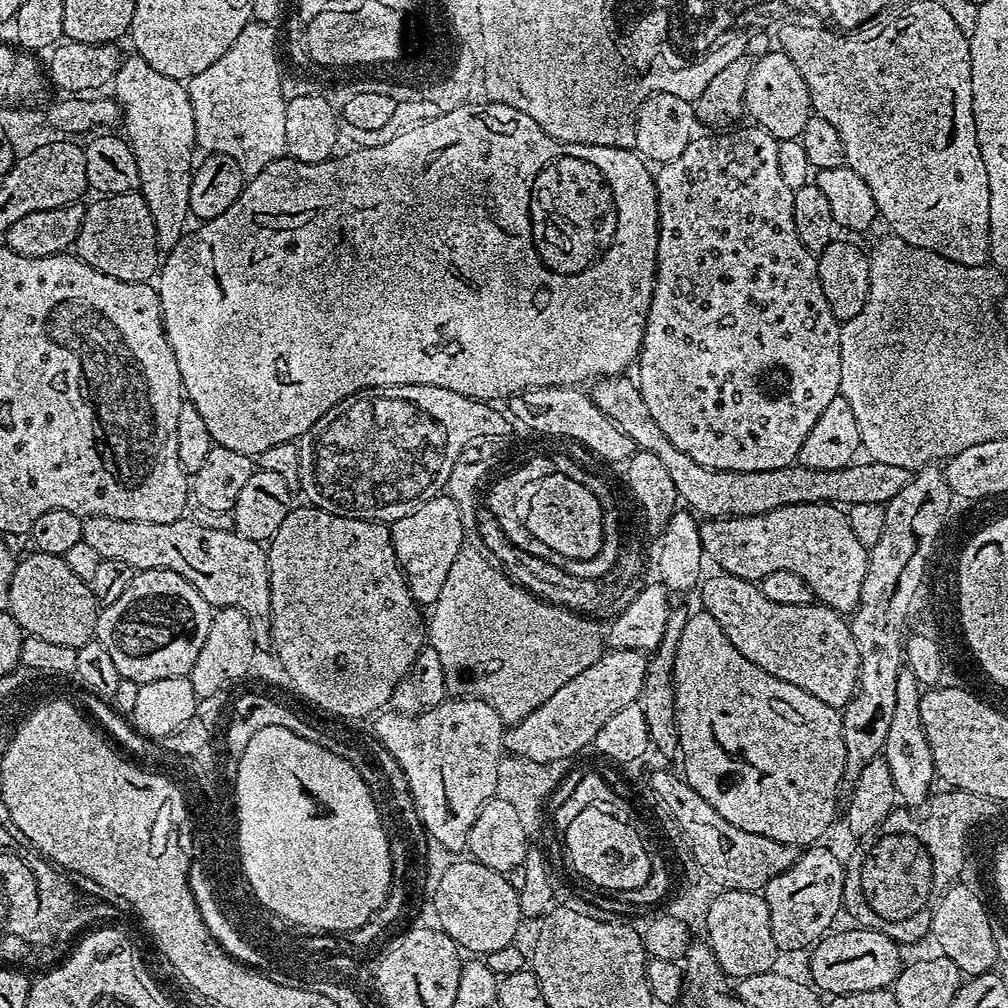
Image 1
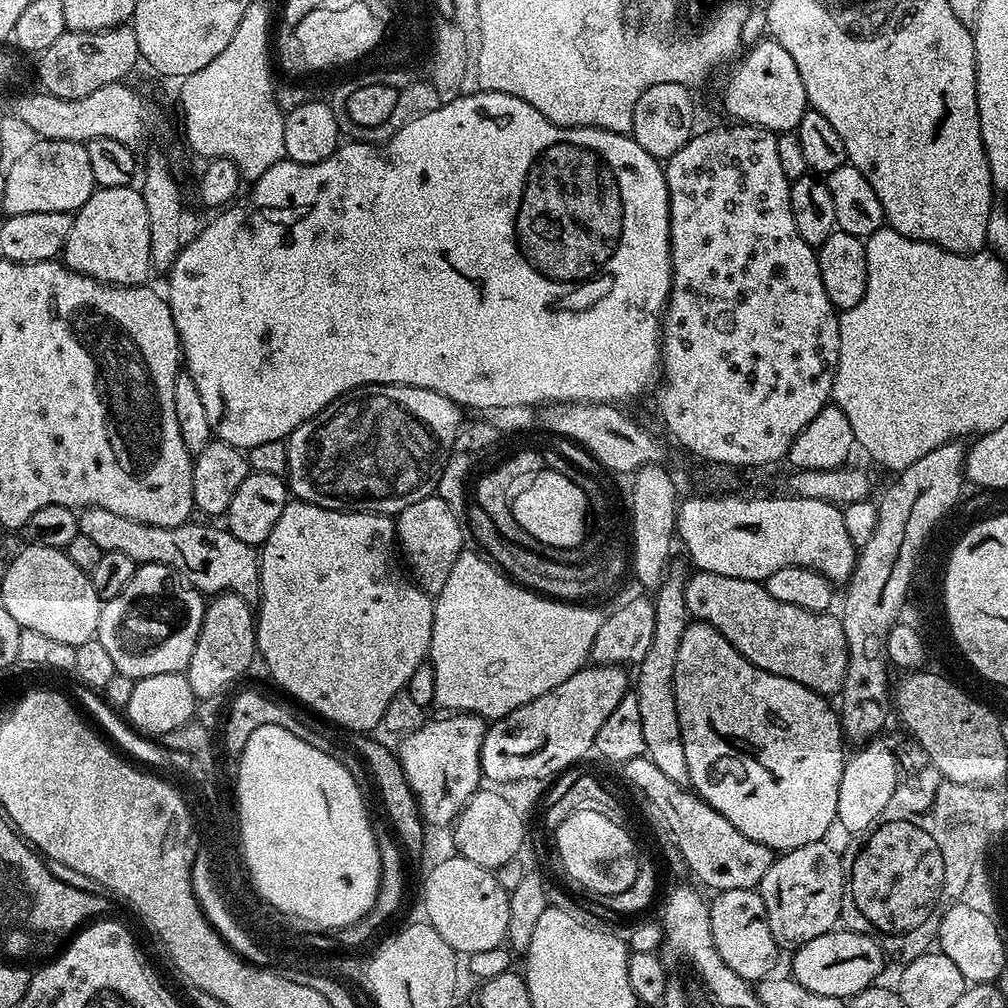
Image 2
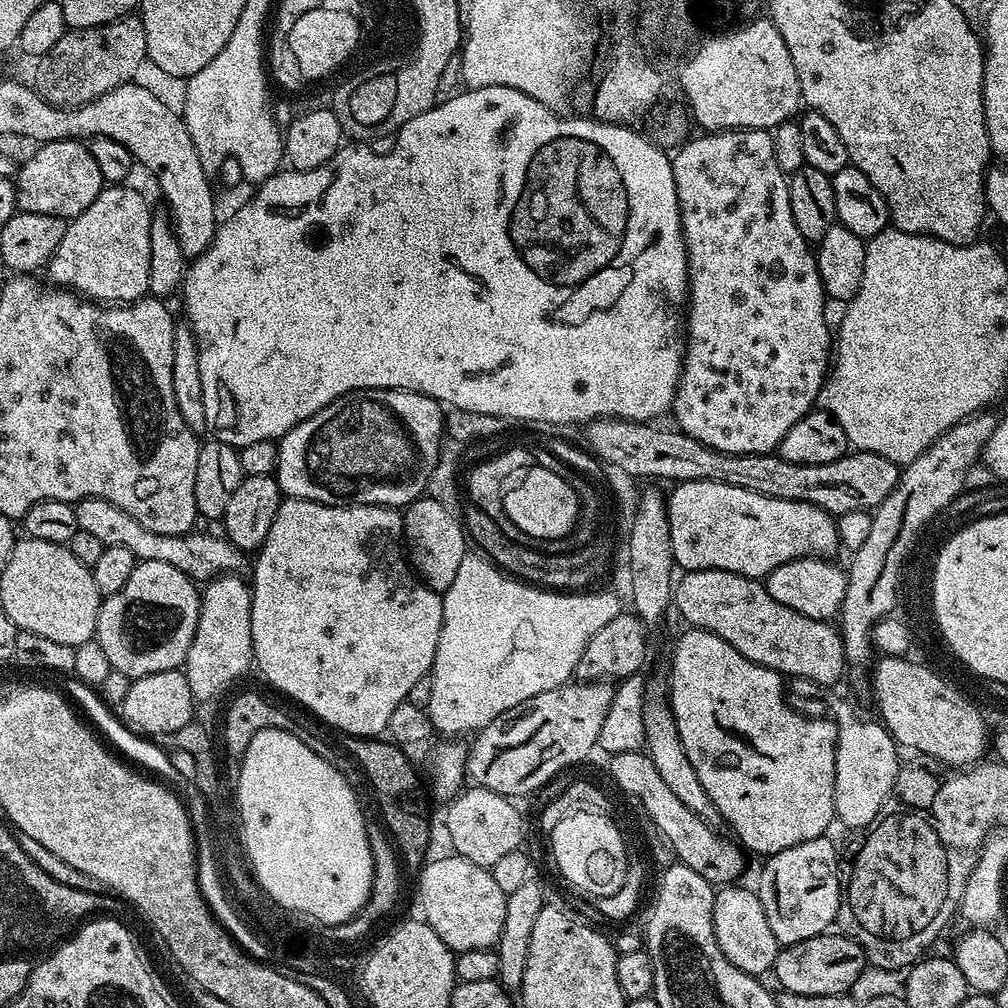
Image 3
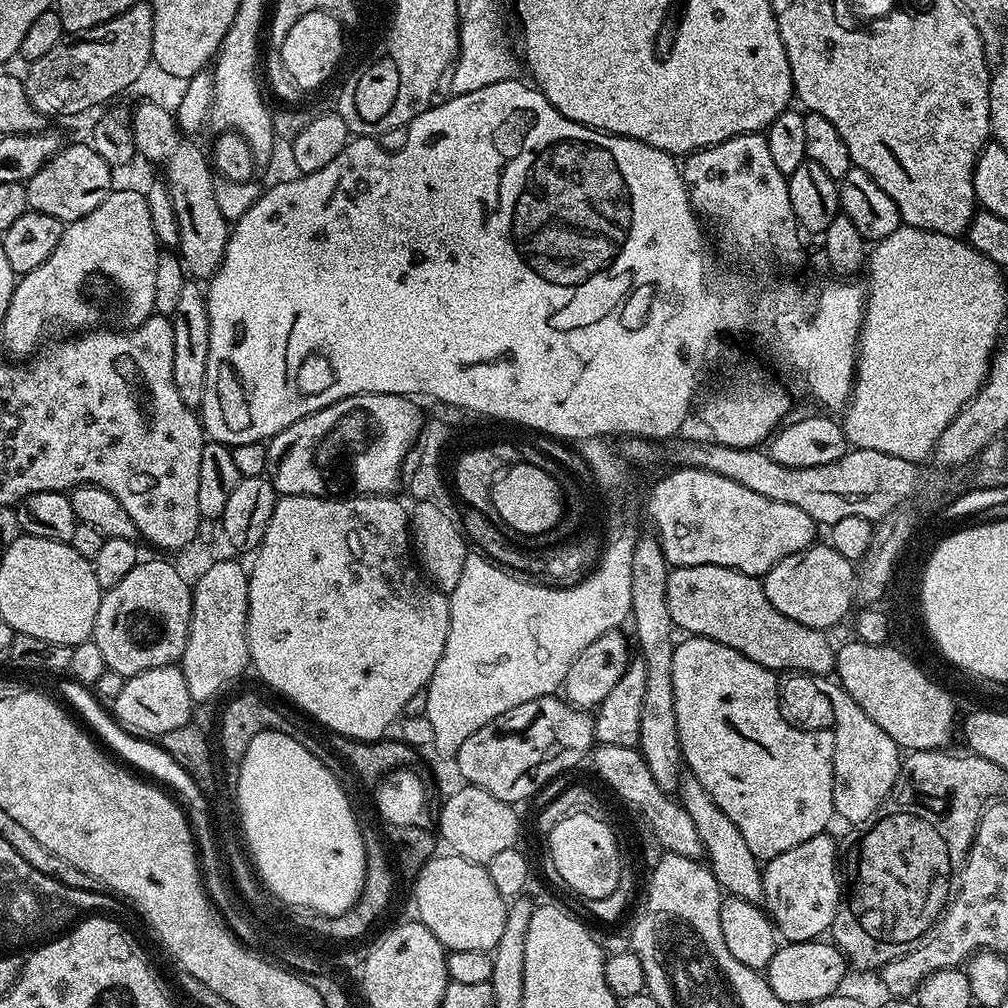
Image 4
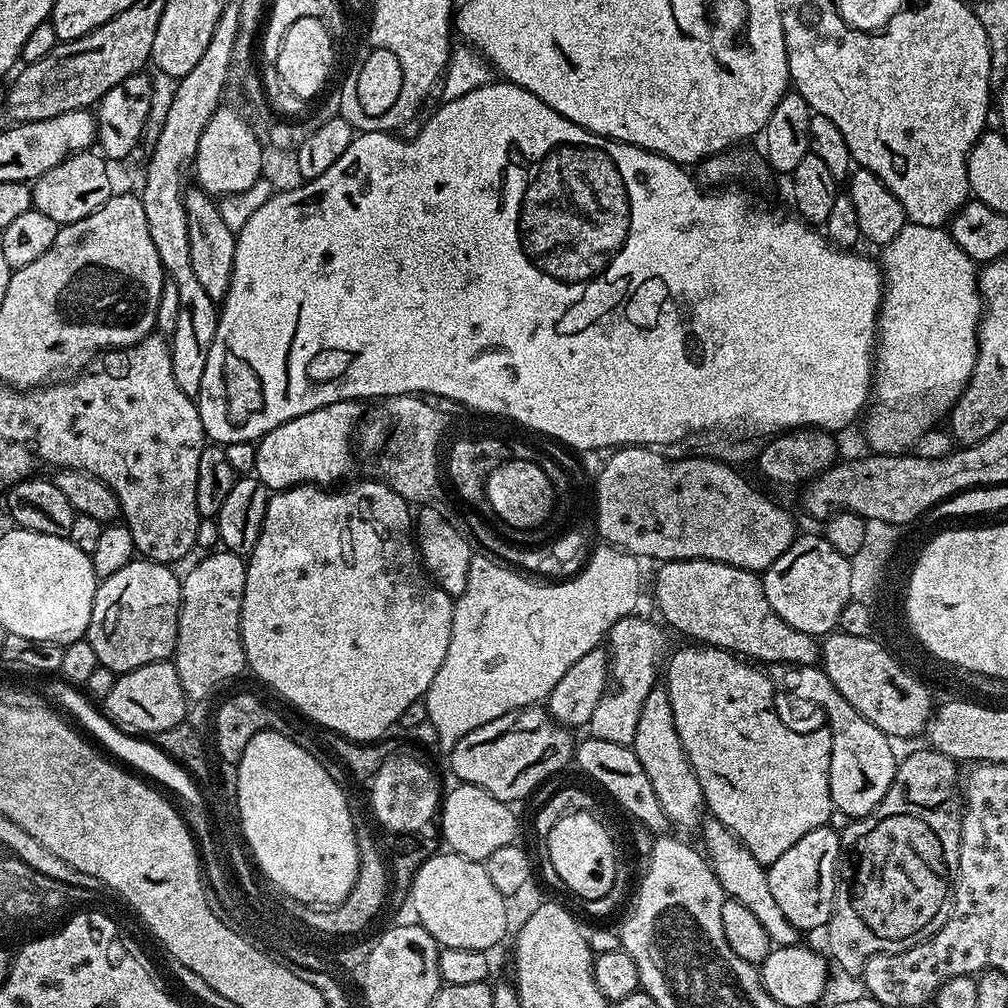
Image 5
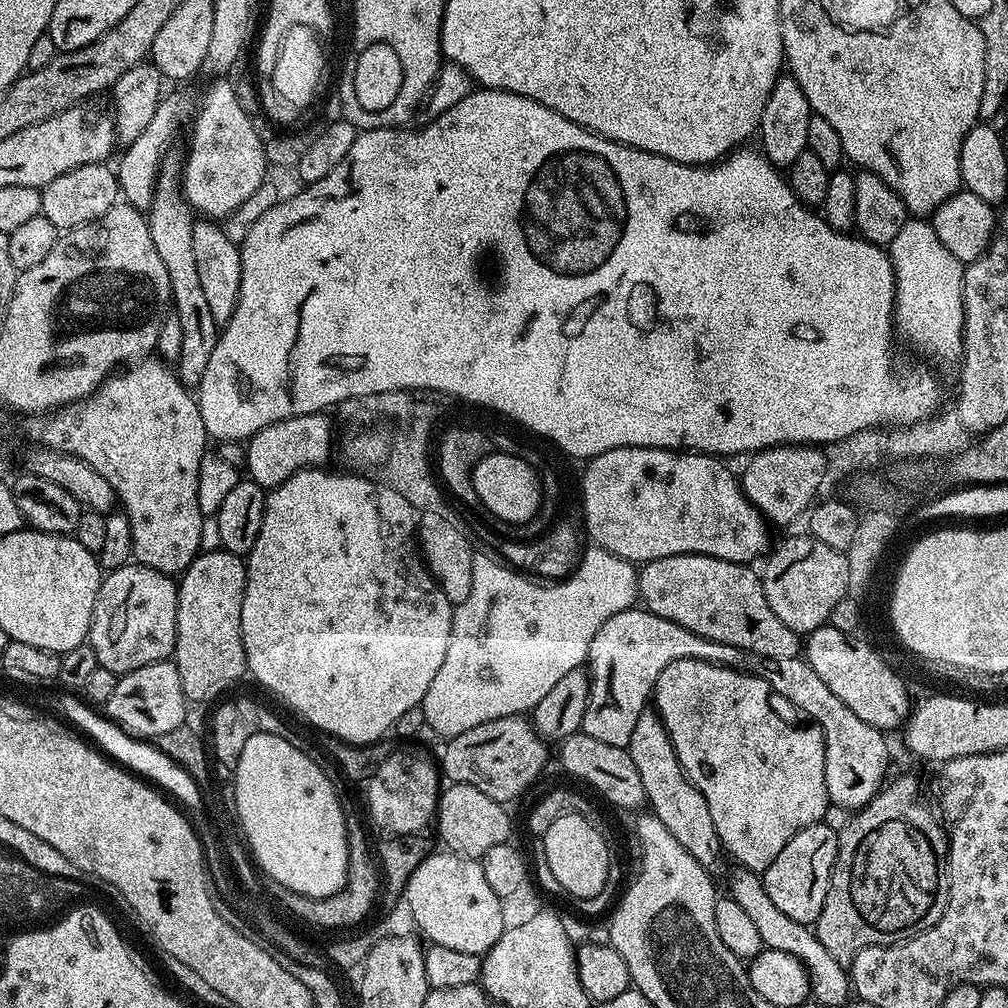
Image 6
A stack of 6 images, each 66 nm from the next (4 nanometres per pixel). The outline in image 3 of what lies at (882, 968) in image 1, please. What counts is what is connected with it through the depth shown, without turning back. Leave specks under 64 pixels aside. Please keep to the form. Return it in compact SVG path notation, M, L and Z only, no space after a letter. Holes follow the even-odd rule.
M843 934L815 936L806 942L781 947L776 958L774 977L783 991L794 994L838 994L848 992L865 970L864 948Z

